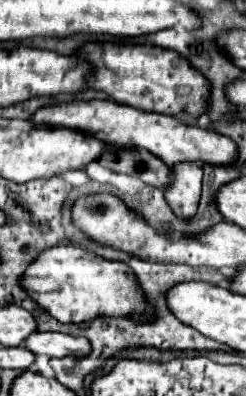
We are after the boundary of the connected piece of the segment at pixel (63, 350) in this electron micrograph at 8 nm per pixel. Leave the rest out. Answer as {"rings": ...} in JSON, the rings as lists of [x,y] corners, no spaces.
{"rings":[[[33,333],[25,345],[35,355],[49,355],[49,357],[87,357],[91,353],[91,345],[85,337],[65,335],[65,333]]]}

